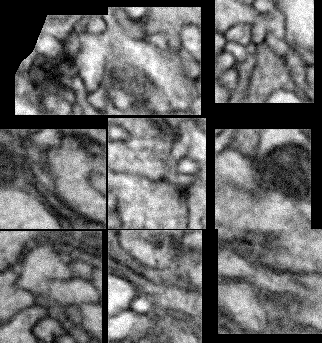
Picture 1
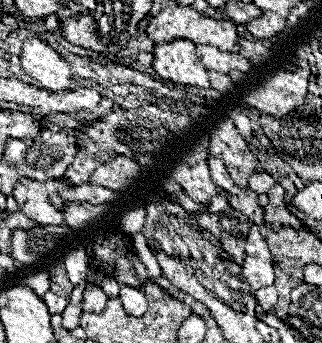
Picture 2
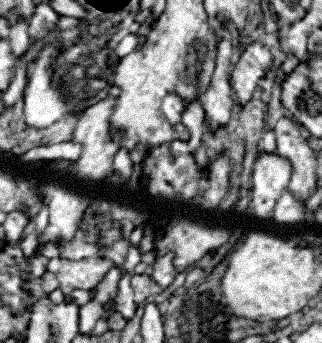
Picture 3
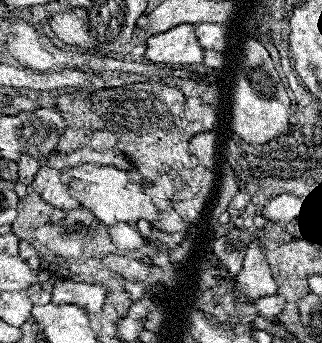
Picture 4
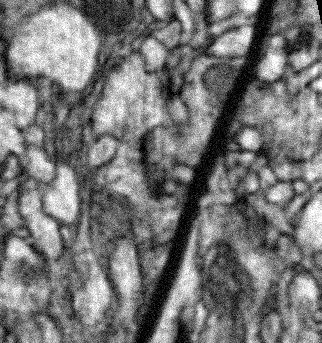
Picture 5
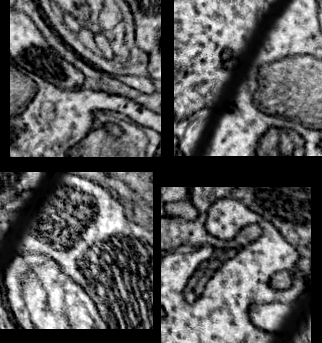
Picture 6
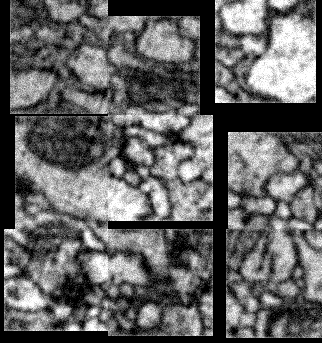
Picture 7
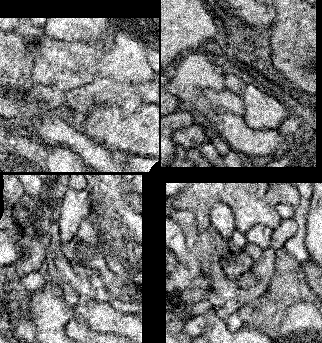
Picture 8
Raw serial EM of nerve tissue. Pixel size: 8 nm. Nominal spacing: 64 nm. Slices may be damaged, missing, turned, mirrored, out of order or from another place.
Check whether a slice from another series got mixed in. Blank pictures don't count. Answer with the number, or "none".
6

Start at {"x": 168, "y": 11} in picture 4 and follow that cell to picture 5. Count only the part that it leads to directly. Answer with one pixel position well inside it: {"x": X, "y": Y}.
{"x": 46, "y": 231}

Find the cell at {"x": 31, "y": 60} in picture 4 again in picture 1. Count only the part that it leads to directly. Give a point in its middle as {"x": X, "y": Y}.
{"x": 241, "y": 306}

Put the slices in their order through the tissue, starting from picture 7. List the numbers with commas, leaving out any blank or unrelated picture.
7, 5, 3, 1, 8, 2, 4

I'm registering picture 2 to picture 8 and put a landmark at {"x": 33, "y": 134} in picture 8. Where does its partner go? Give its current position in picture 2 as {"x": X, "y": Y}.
{"x": 111, "y": 92}

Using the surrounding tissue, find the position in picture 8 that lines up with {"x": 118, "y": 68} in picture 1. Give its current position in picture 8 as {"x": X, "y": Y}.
{"x": 116, "y": 238}

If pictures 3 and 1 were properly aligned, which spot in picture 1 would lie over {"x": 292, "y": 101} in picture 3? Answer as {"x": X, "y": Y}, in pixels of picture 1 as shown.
{"x": 164, "y": 342}

